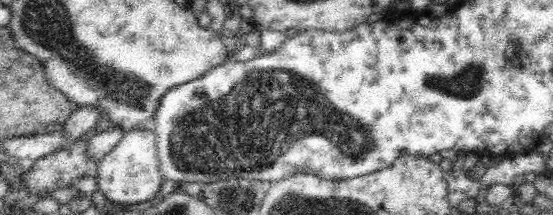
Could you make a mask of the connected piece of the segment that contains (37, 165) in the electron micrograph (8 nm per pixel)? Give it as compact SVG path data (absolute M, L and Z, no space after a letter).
M86 137L76 140L64 149L54 151L53 153L38 158L30 170L22 174L22 181L26 194L34 192L40 194L40 192L47 192L48 190L56 190L57 188L64 188L71 186L72 183L83 176L97 176L97 161L92 160L86 156Z

